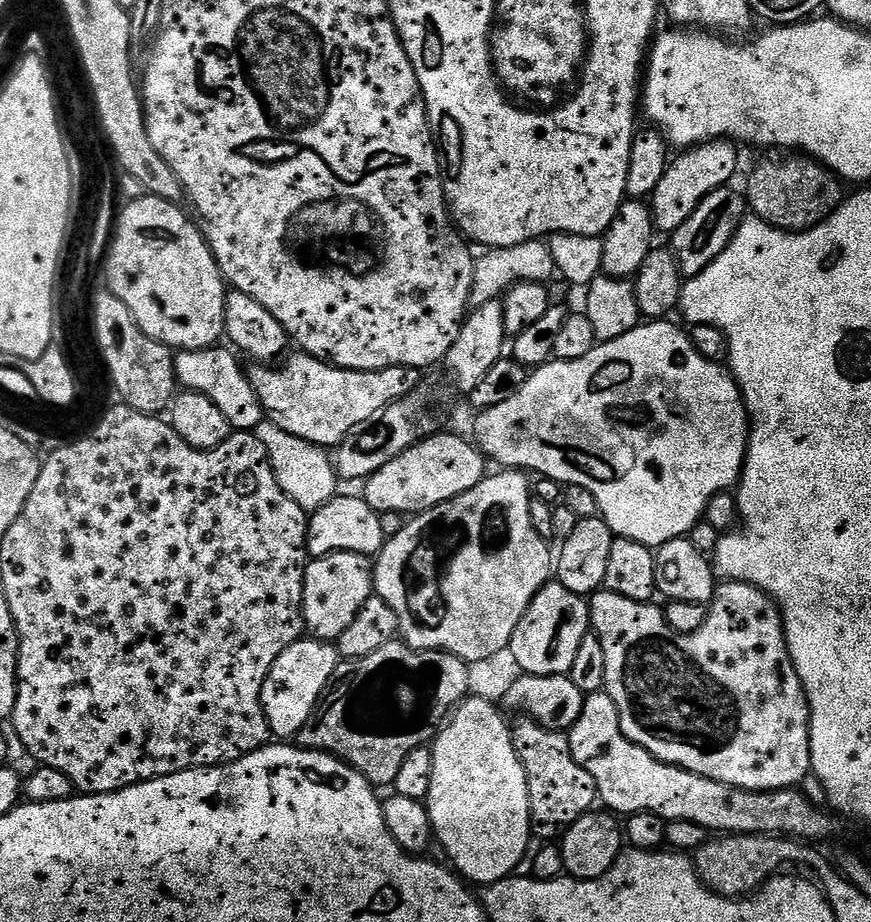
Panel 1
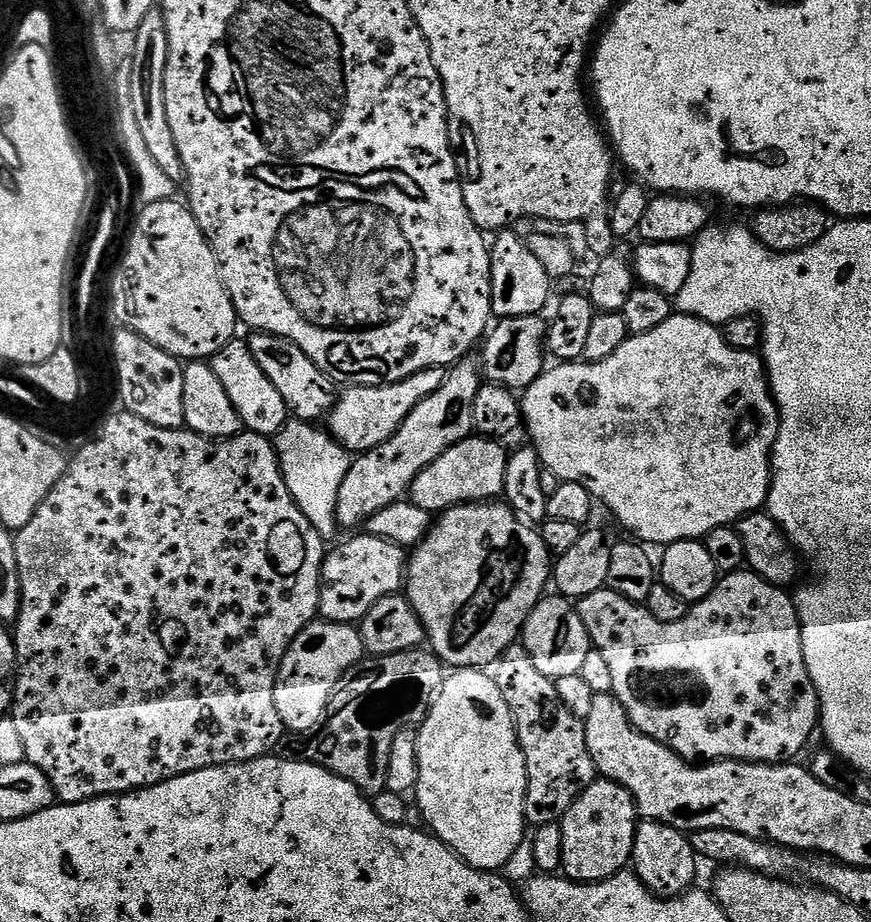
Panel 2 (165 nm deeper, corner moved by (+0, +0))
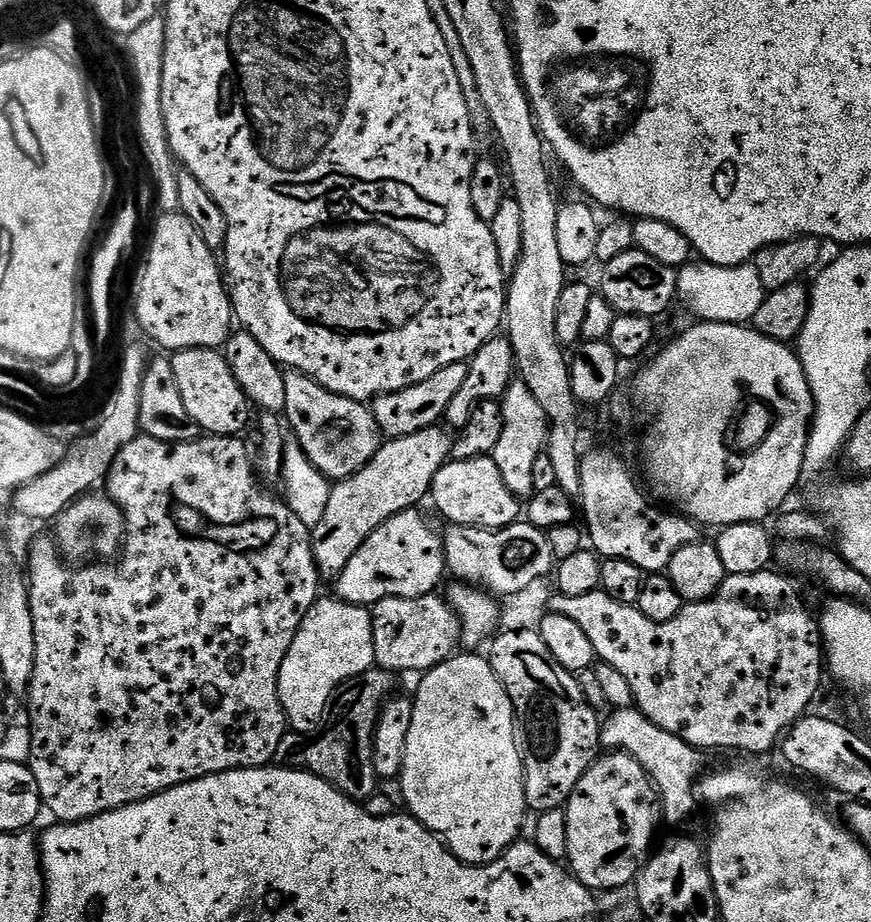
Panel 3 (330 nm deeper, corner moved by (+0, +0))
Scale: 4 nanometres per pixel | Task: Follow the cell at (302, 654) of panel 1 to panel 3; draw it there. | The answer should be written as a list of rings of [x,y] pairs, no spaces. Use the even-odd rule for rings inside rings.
[[[320,598],[310,606],[280,667],[278,694],[293,732],[311,734],[320,729],[337,688],[376,664],[371,611],[359,604],[331,599]]]

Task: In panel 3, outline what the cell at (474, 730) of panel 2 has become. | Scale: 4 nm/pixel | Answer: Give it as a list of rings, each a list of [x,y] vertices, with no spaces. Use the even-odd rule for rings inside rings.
[[[453,654],[443,660],[435,668],[429,668],[419,677],[420,689],[414,695],[414,722],[410,722],[410,735],[406,738],[406,754],[402,762],[401,780],[403,793],[407,802],[407,811],[415,816],[425,828],[435,832],[448,846],[449,852],[463,864],[479,866],[492,864],[507,848],[520,840],[520,827],[525,808],[528,807],[524,797],[524,759],[520,756],[520,746],[516,742],[518,725],[516,711],[512,708],[512,700],[506,694],[502,682],[494,674],[491,664],[480,654]]]

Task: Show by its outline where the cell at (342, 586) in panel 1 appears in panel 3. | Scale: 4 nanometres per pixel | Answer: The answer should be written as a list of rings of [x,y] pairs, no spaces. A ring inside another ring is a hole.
[[[420,510],[399,512],[390,518],[362,546],[358,554],[346,562],[346,570],[335,577],[335,595],[348,604],[374,606],[386,598],[418,598],[437,591],[440,579],[446,576],[443,535],[420,513]]]

